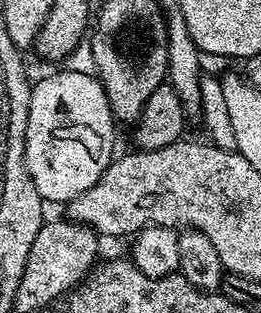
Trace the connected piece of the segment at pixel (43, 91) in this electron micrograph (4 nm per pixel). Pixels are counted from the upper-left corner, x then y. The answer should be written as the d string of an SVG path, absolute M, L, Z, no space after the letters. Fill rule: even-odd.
M63 68L61 72L33 82L26 124L26 170L46 203L69 203L87 193L115 156L116 118L101 81L81 69Z

